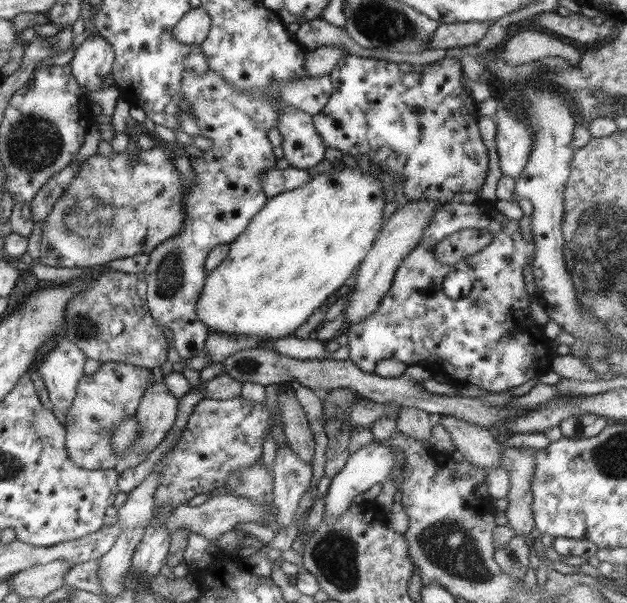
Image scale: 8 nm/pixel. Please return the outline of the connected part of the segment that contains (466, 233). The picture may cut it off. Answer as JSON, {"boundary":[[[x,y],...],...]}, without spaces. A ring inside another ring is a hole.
{"boundary":[[[461,230],[457,234],[445,236],[435,244],[435,260],[441,264],[457,264],[493,242],[493,234],[487,230]]]}

